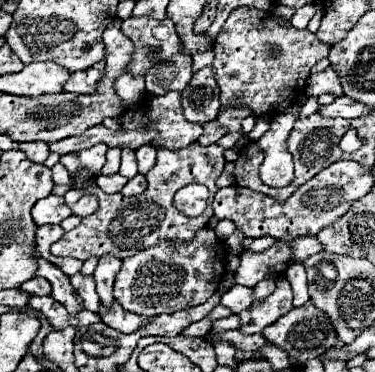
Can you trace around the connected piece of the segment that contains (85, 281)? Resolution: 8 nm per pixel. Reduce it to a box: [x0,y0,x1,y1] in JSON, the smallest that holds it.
[70,273,100,313]

